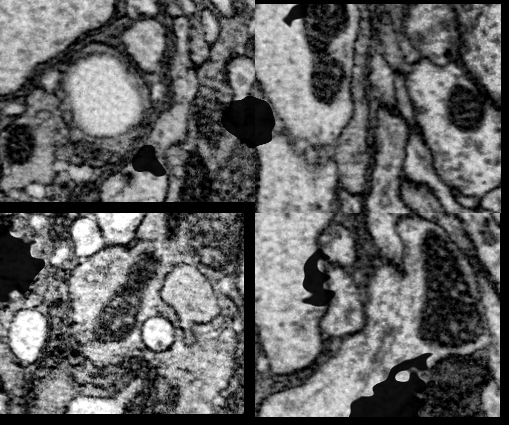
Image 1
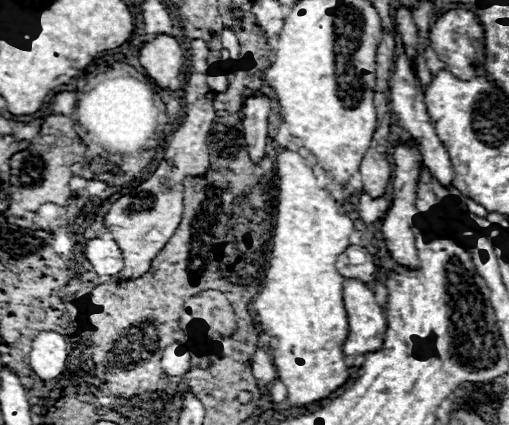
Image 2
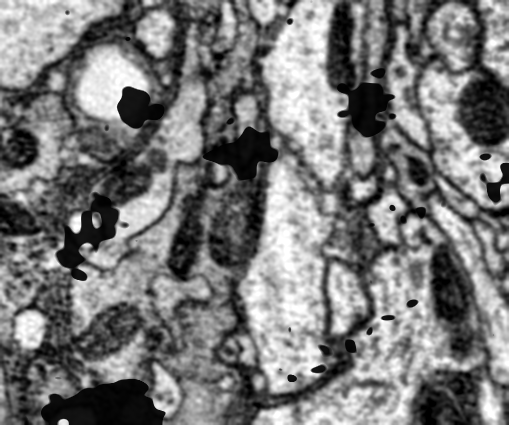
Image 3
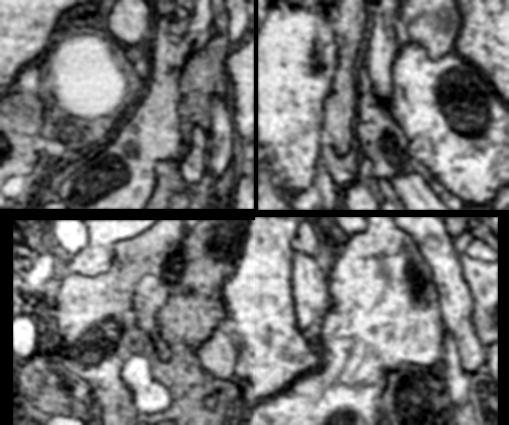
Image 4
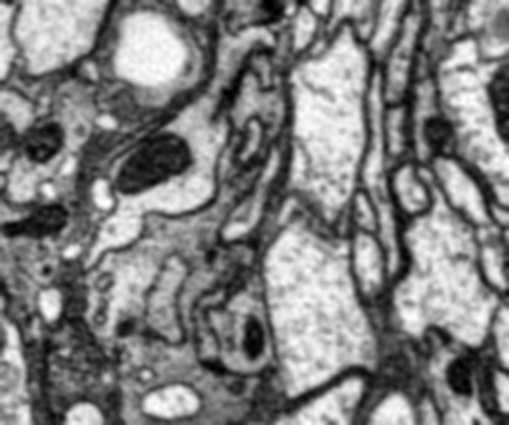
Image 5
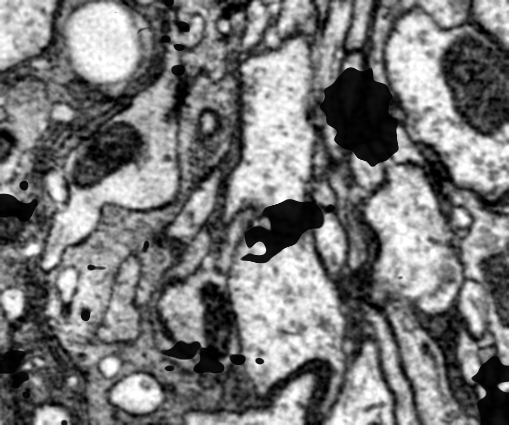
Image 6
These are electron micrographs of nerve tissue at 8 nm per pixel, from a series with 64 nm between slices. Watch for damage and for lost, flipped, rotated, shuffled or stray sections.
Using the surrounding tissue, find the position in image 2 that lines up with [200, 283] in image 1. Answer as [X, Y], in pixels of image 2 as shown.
[223, 306]

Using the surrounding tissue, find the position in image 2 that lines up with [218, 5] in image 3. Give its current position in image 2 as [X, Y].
[221, 23]

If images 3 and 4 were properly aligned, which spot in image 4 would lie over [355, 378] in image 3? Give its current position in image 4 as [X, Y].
[324, 376]

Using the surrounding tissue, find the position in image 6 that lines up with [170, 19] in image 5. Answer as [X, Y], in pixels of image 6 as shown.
[122, 11]

